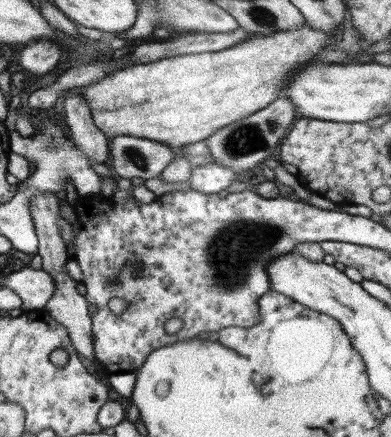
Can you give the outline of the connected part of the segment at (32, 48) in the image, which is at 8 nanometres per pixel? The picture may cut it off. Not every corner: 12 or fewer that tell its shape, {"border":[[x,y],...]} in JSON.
{"border":[[48,40],[32,41],[20,52],[26,71],[54,70],[62,49]]}

